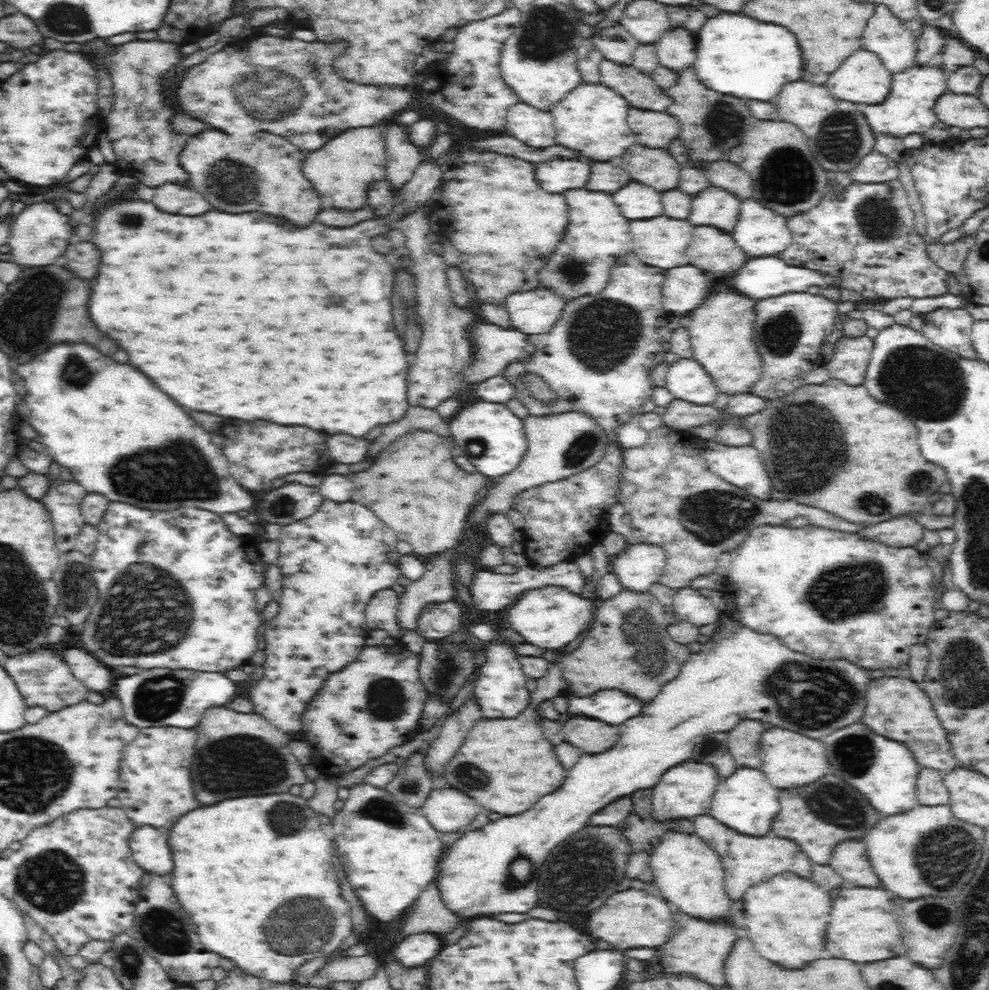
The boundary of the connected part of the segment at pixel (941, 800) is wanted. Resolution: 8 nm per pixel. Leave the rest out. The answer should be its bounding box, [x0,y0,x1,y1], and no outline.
[917,768,949,807]

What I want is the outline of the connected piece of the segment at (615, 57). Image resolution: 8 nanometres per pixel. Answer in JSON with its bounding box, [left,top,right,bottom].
[593,24,640,64]

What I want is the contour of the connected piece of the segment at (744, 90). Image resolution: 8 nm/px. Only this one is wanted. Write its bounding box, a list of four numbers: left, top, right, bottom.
[692,14,800,102]

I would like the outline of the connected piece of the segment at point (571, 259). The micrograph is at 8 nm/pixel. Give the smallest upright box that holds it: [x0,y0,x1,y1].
[537,190,633,301]

